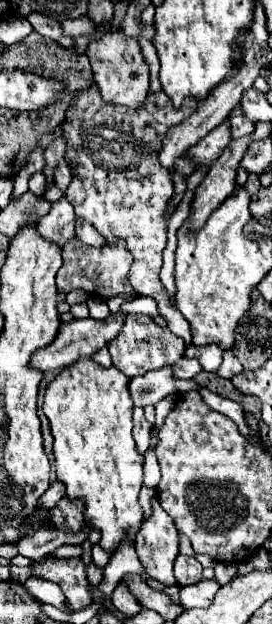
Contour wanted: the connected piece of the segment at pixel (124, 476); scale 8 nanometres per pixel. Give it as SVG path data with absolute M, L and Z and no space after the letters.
M80 358L50 382L42 406L54 436L56 476L58 482L66 486L64 498L80 500L84 504L84 520L92 530L102 534L100 546L108 554L114 554L122 540L134 540L134 534L142 524L142 506L138 504L138 494L144 476L144 456L136 450L136 442L132 438L134 404L128 394L128 382L130 380L114 366L102 368L92 358Z

